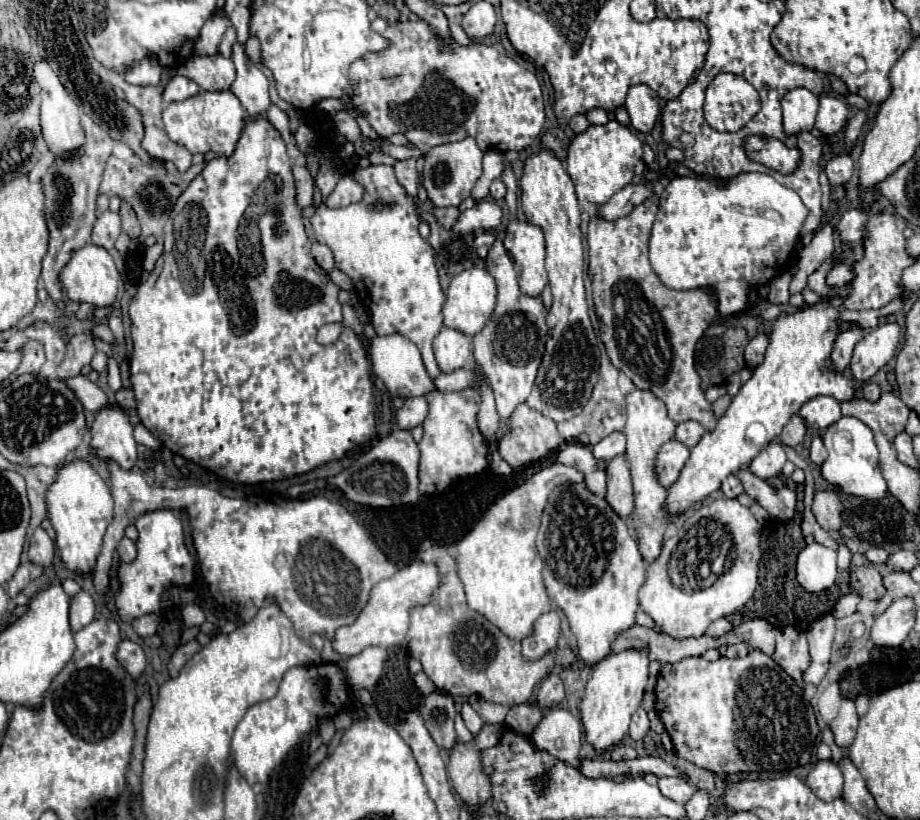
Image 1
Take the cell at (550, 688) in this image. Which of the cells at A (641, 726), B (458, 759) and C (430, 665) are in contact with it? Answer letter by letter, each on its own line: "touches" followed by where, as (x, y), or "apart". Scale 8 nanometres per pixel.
A: apart
B: apart
C: touches (540, 683)

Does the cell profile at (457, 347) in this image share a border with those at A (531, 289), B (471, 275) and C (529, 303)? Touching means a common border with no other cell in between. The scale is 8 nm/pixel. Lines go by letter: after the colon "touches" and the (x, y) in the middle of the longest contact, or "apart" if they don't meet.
A: apart
B: touches (459, 331)
C: touches (472, 351)

